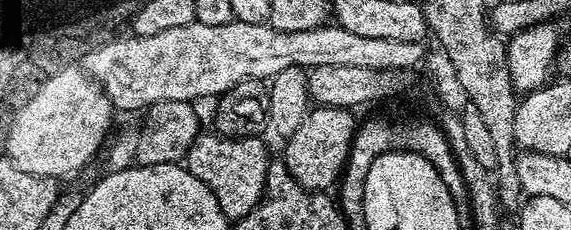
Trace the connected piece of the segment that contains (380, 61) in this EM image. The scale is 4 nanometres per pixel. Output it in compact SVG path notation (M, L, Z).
M194 20L146 38L122 36L86 55L83 69L118 111L144 111L156 102L213 100L235 88L235 84L243 84L243 80L272 80L277 73L292 66L334 65L408 71L419 66L426 53L422 42L371 39L345 31L336 24L322 24L303 32L279 32L268 24L234 20L211 27Z

